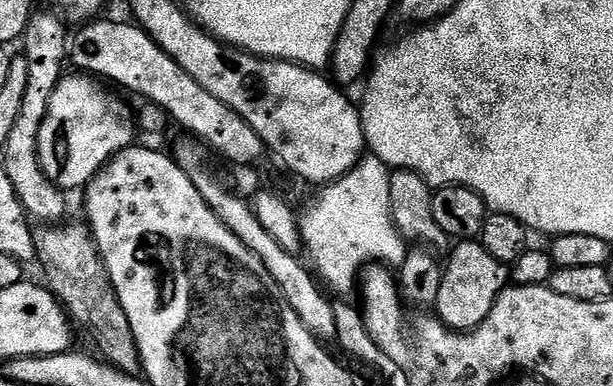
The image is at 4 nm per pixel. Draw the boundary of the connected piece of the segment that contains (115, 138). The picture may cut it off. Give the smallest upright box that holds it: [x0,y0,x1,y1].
[39,75,137,191]

